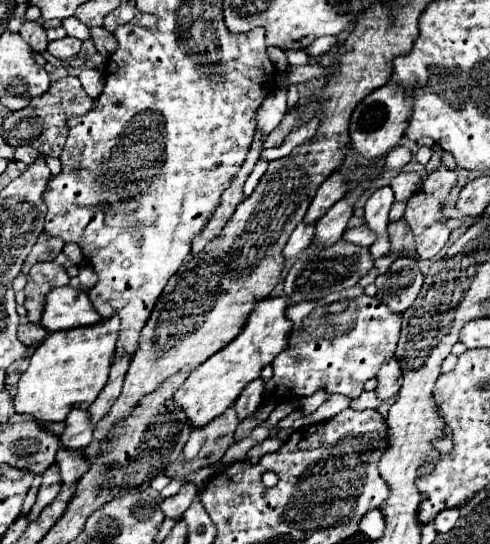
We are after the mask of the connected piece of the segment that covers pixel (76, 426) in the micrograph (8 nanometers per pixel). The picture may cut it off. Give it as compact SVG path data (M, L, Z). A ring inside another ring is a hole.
M72 409L66 417L66 429L62 435L62 445L68 449L82 449L92 441L92 417L86 409Z

